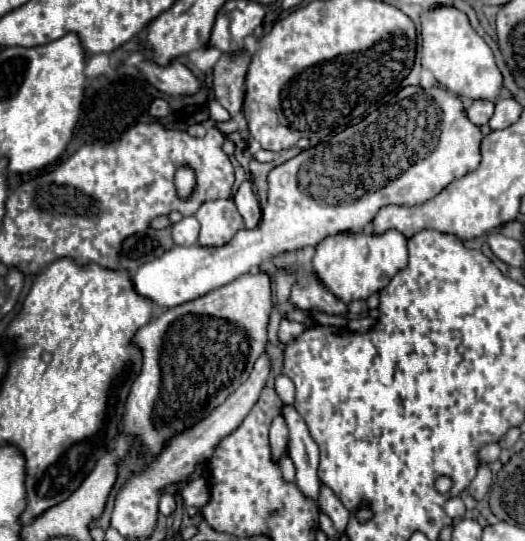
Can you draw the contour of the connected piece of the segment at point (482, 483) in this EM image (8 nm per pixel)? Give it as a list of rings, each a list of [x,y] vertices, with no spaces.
[[[480,465],[474,481],[468,485],[468,493],[474,497],[474,501],[482,501],[484,495],[488,493],[490,485],[492,485],[492,473],[490,473],[488,465]]]

